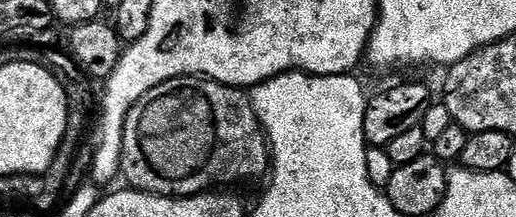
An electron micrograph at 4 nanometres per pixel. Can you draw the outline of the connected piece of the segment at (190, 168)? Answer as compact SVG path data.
M179 77L170 79L142 95L138 103L130 111L124 128L122 139L122 159L120 171L125 181L131 188L140 190L141 193L156 193L159 197L197 197L199 193L215 190L217 187L232 187L235 181L256 181L260 176L269 172L272 163L272 151L268 144L268 137L260 125L258 115L252 106L252 98L243 88L234 85L224 85L221 81L209 81L207 77Z

